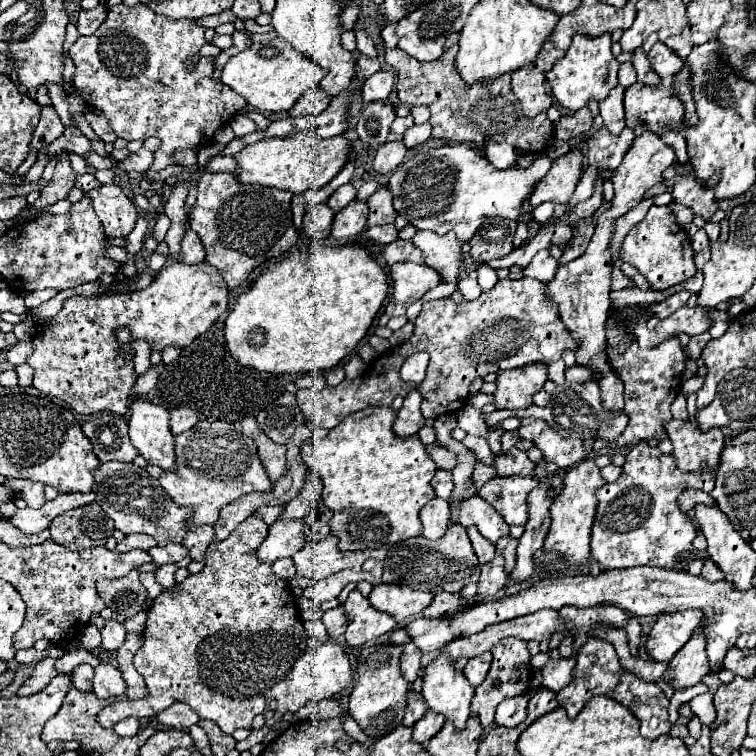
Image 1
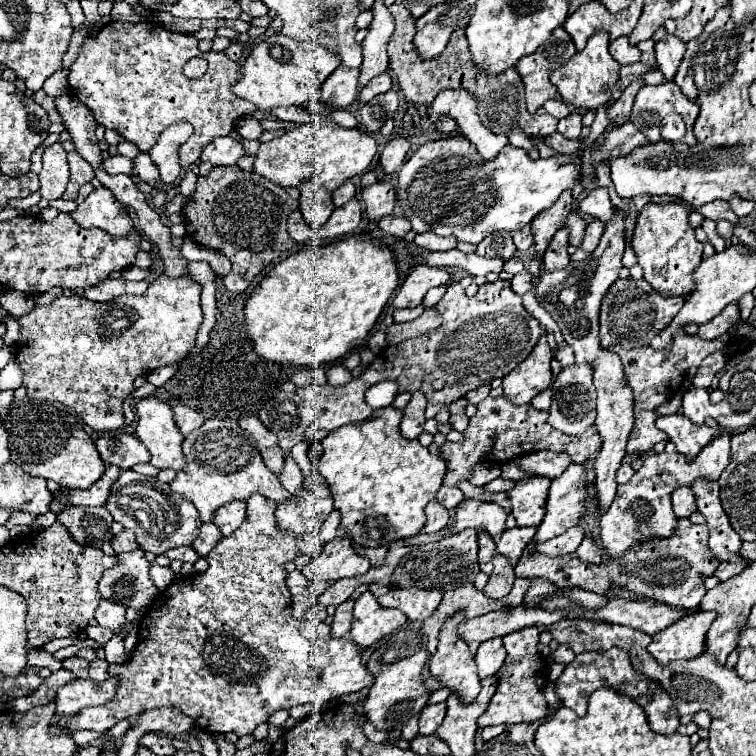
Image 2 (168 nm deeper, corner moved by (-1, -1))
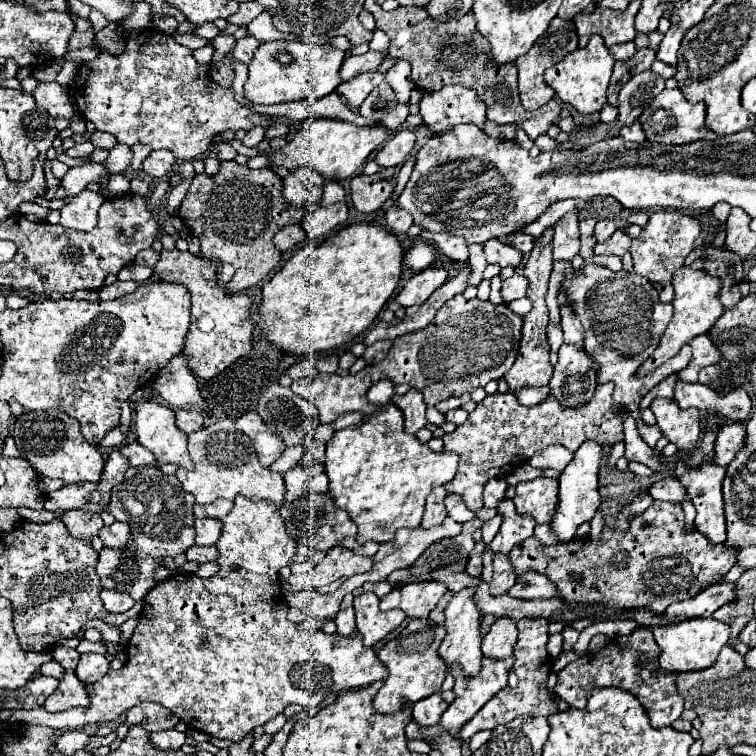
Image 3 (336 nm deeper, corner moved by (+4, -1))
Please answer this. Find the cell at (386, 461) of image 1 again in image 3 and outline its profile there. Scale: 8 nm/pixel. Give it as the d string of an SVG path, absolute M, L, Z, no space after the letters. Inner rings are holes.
M387 405L383 413L371 415L361 425L341 429L327 441L325 471L335 505L347 511L357 525L359 543L385 543L395 539L397 529L421 525L427 495L455 477L457 461L459 455L435 453L415 435L405 433L401 409Z

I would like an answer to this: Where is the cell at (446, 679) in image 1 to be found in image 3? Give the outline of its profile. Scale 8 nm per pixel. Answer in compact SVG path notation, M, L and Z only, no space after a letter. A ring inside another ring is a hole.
M467 587L459 593L455 593L449 601L449 605L445 607L445 627L447 627L447 635L439 647L439 655L451 663L451 661L457 661L463 671L467 675L477 675L479 669L481 669L481 659L483 659L483 653L481 653L481 617L483 613L479 611L479 607L475 607L475 589Z

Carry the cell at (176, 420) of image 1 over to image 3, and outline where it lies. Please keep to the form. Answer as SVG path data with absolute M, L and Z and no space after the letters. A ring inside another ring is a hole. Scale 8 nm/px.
M187 409L177 411L177 427L185 433L199 431L203 427L203 421L205 421L205 417L197 411L187 411Z

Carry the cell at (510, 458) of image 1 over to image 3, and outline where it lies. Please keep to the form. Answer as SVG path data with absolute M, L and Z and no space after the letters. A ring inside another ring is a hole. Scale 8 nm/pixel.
M551 445L543 451L537 451L527 463L531 467L541 467L541 469L557 469L563 471L563 467L567 467L567 463L571 463L571 457L575 457L573 451L567 451L563 445Z

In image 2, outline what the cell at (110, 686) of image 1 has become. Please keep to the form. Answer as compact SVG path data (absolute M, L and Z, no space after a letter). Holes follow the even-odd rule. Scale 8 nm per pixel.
M96 659L90 663L90 679L96 683L102 683L108 679L108 661L106 659Z

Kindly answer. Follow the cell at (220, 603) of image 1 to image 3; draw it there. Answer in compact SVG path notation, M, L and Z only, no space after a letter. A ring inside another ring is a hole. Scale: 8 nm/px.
M243 495L233 503L227 519L223 519L223 533L217 541L219 573L211 579L201 579L193 573L179 571L155 585L145 597L139 625L127 643L127 663L123 669L109 671L89 687L89 707L67 709L63 713L47 713L45 709L43 713L27 711L27 723L47 725L51 729L83 729L83 725L113 721L137 703L153 701L167 707L191 729L219 739L241 741L251 729L283 713L287 705L317 707L329 693L369 687L387 677L387 669L379 663L375 649L365 647L359 635L327 635L321 629L301 631L295 623L287 621L279 569L297 553L297 543L289 539L275 503L253 503Z

